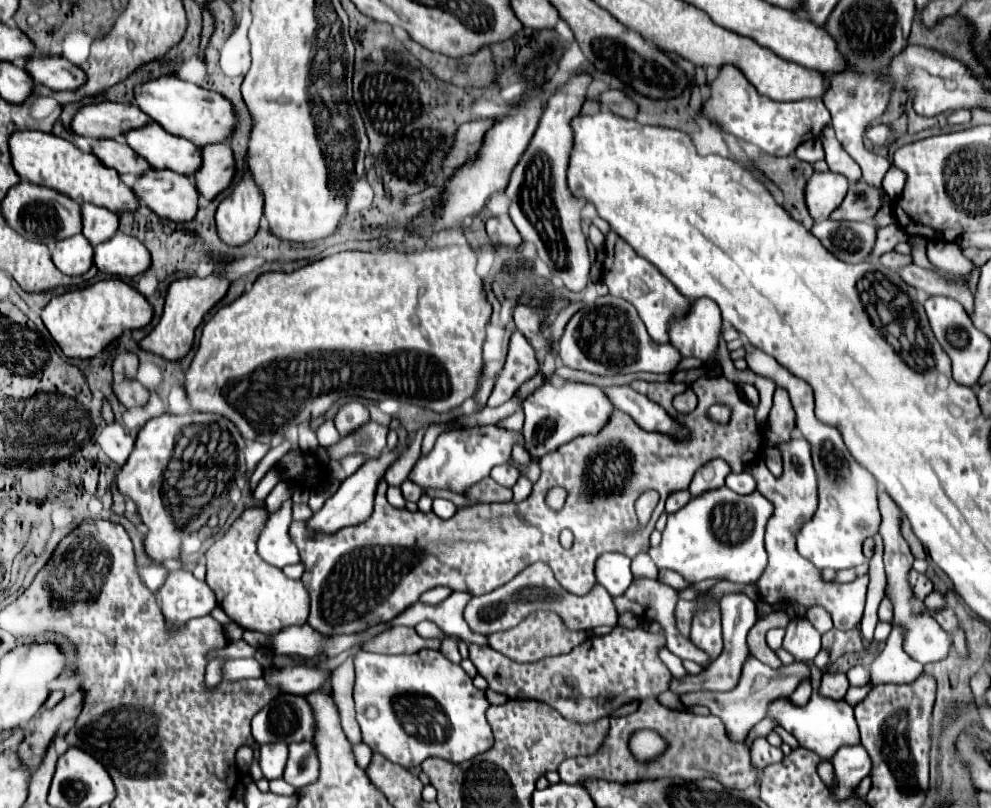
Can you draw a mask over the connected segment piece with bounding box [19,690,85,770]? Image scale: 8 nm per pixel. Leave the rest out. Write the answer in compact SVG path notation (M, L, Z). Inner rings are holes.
M75 690L73 694L65 696L55 708L43 710L35 720L29 724L29 734L25 742L19 746L19 756L29 768L37 768L41 762L39 758L45 754L45 748L58 733L68 732L76 723L76 720L83 708L83 692Z

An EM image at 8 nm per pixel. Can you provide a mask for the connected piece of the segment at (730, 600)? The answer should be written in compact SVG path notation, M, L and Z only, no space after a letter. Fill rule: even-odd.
M727 594L721 598L721 612L723 612L723 654L719 656L719 660L715 660L705 672L697 674L697 676L685 676L685 678L673 678L669 684L669 690L675 694L683 694L683 692L695 692L695 690L731 690L739 684L741 678L741 668L745 664L745 658L749 654L747 648L747 632L753 628L753 624L757 622L757 610L753 600L747 594Z

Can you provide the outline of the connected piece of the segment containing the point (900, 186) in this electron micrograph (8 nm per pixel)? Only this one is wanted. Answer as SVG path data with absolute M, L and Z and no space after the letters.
M891 166L882 181L883 189L892 199L898 198L904 189L906 179L907 175L903 171Z

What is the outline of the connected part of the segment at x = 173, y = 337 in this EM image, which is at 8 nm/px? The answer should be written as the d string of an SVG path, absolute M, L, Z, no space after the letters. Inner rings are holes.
M213 272L205 278L199 278L199 276L189 276L189 278L181 278L181 280L175 280L171 286L169 286L169 292L167 292L167 300L165 300L165 316L163 316L163 322L157 324L149 336L145 336L141 342L139 342L139 348L145 350L145 352L151 352L151 354L157 354L169 362L177 362L181 360L183 356L189 354L191 346L193 346L193 338L195 338L195 330L197 326L203 322L203 316L205 312L209 312L227 292L229 288L229 282L221 280L219 272Z

